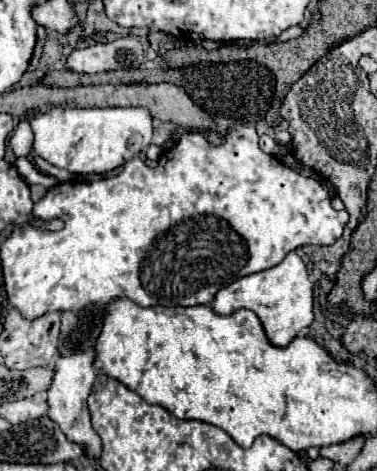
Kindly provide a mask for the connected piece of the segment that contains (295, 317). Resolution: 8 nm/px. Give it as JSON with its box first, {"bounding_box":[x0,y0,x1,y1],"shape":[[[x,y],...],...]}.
{"bounding_box":[211,251,313,347],"shape":[[[291,251],[279,265],[241,277],[235,283],[223,287],[215,295],[211,307],[219,315],[229,315],[237,309],[253,311],[259,317],[269,343],[275,347],[285,347],[313,321],[313,283],[309,281],[307,267],[301,257]]]}

